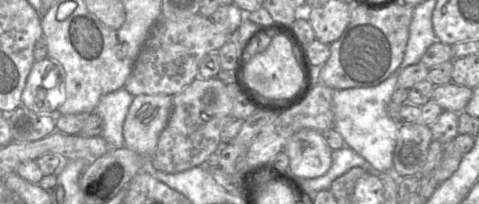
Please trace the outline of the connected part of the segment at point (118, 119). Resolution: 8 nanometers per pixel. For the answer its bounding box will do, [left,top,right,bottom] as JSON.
[92,88,134,149]

